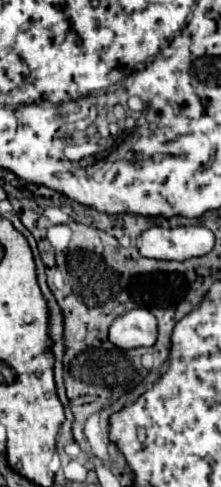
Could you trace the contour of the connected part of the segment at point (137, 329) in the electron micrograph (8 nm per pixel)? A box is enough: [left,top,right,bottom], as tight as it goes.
[109,308,157,348]

